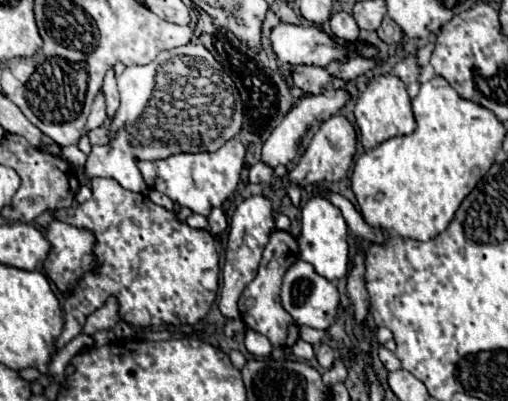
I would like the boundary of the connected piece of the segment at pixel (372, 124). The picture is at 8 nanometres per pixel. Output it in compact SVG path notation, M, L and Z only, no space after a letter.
M377 75L373 77L365 91L359 95L355 105L355 119L361 131L361 143L365 149L371 149L391 137L409 135L415 131L415 119L411 113L411 99L403 81L395 75Z

